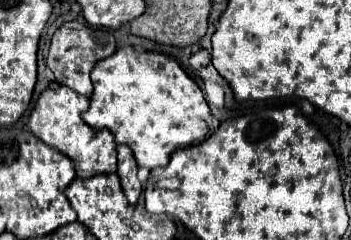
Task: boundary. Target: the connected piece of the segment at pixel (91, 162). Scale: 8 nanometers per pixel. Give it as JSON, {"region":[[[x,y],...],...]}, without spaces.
{"region":[[[51,82],[49,88],[39,96],[29,116],[31,132],[47,146],[67,154],[77,162],[77,178],[91,178],[97,174],[111,174],[117,170],[117,142],[109,130],[93,130],[81,118],[89,108],[89,98],[79,96],[75,90]]]}

